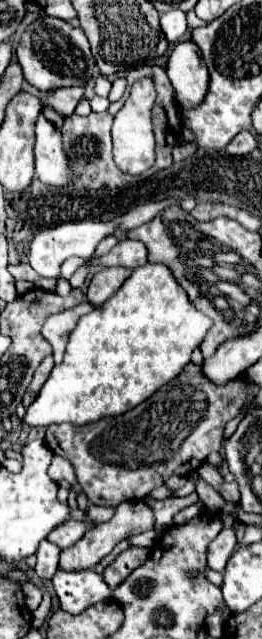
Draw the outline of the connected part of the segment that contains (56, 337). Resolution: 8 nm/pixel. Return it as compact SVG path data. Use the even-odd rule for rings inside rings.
M85 301L85 303L81 303L81 305L77 305L77 307L69 309L69 311L51 315L51 317L47 319L47 323L45 323L45 327L43 327L41 333L43 333L43 337L45 337L45 339L51 343L51 347L53 347L53 359L55 359L55 363L61 363L63 353L65 353L65 347L67 347L69 333L75 329L77 321L79 321L83 315L91 313L93 309L95 309L95 307L93 307L89 301Z

